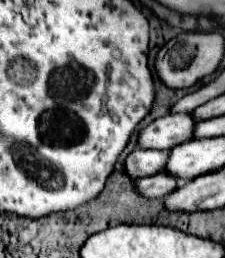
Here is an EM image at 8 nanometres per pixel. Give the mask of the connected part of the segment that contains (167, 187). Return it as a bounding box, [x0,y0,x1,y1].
[136,172,178,198]

